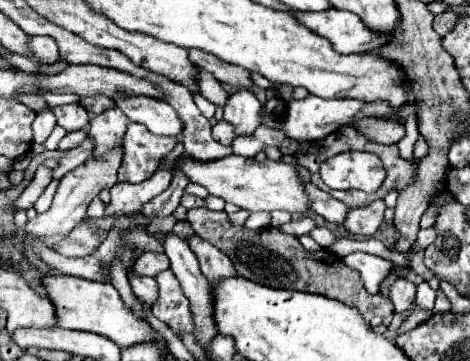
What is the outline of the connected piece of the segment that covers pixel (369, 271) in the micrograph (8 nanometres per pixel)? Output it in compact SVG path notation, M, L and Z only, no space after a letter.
M367 252L347 254L343 258L343 264L361 274L363 286L365 286L365 290L369 294L377 294L379 292L379 284L389 276L389 272L399 270L399 272L407 274L407 268L401 268L401 266L397 266L393 262L383 260L381 256L373 256L373 254L367 254Z

